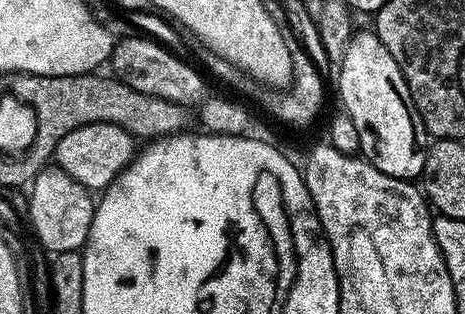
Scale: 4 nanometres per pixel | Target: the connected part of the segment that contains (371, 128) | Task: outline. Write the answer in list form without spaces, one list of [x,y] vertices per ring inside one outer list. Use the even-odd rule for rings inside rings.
[[[356,32],[352,36],[349,51],[345,55],[345,63],[338,68],[339,97],[343,100],[342,108],[353,119],[353,127],[357,127],[359,147],[362,156],[370,161],[385,175],[415,179],[425,167],[425,159],[429,148],[429,134],[413,99],[409,95],[409,83],[405,75],[401,75],[401,67],[397,67],[397,59],[385,51],[374,32]]]

